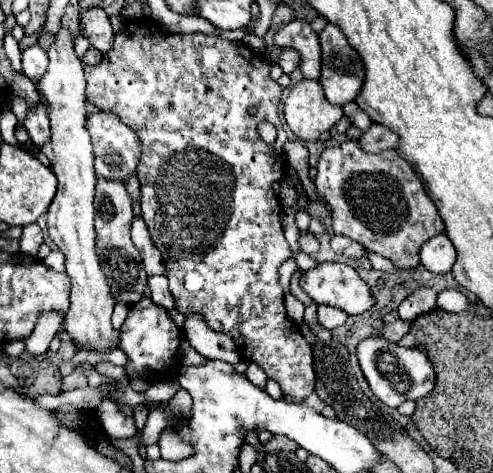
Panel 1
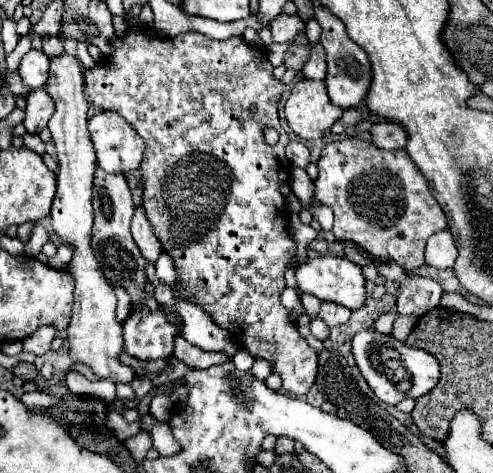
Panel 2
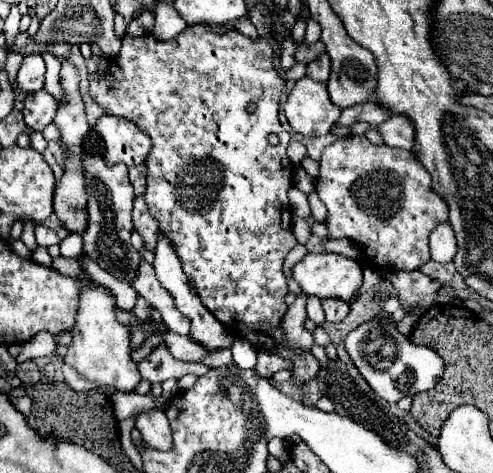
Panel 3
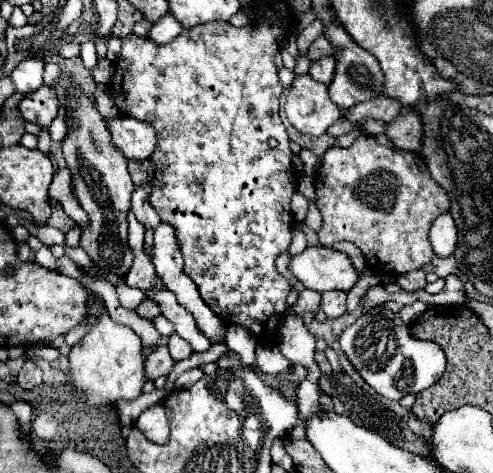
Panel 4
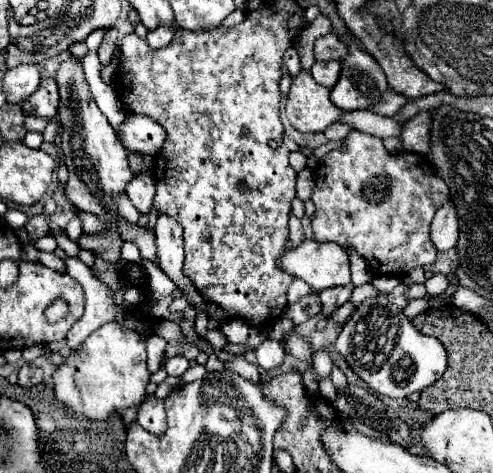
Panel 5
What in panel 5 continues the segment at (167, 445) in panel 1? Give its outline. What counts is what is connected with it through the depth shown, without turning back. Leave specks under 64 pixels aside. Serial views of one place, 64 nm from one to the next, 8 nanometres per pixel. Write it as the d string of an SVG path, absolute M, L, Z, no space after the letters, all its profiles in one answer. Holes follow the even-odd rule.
M148 396L146 402L138 410L138 420L136 420L146 432L152 432L156 436L162 436L166 432L166 412L164 412L164 402L156 396Z

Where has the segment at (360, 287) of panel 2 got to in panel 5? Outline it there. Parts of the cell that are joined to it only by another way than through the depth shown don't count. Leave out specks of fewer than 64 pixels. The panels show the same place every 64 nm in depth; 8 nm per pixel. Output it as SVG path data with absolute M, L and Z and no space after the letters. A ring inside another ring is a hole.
M306 240L282 258L282 268L302 278L316 292L352 284L348 252L340 244L316 244Z

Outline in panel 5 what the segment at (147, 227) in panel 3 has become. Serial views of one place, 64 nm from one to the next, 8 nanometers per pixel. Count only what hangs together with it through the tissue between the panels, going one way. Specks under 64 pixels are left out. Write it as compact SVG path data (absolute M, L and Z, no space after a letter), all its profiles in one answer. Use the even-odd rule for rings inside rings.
M142 174L142 176L132 178L132 182L128 184L128 192L126 192L126 194L128 194L128 198L132 200L134 208L136 208L140 214L148 216L148 214L152 212L152 196L154 196L154 192L156 192L156 188L154 188L154 178Z

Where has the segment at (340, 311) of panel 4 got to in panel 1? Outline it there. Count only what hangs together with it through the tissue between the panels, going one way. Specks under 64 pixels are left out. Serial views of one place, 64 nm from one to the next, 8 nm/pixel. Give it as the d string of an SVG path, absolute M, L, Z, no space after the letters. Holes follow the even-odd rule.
M318 306L318 322L328 328L328 330L334 330L338 326L342 326L346 322L348 314L346 312L340 312L338 308L328 308L328 306Z

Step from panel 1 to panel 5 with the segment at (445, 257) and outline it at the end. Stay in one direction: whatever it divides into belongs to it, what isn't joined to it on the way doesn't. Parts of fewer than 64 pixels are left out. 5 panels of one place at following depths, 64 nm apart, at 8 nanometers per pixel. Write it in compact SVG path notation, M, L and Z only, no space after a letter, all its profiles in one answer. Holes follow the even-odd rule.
M452 202L438 208L438 212L432 220L430 238L432 238L432 244L436 246L438 252L446 252L456 246L456 242L458 242L458 216L456 216L456 210L452 208Z

